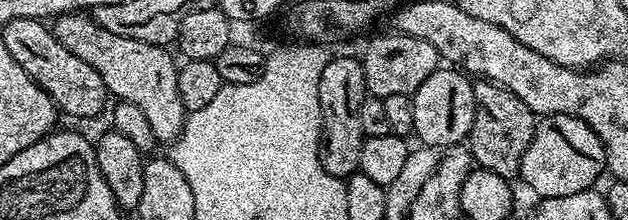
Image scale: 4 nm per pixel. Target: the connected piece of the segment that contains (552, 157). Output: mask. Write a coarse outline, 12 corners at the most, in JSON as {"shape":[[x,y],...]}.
{"shape":[[580,118],[536,123],[518,178],[539,199],[593,189],[602,140]]}

